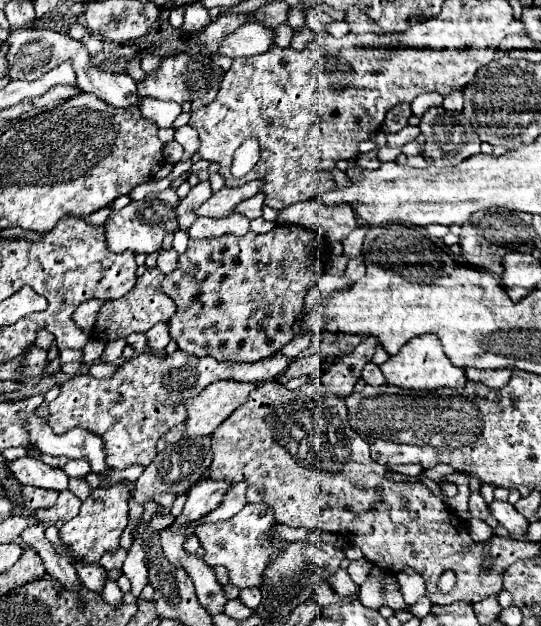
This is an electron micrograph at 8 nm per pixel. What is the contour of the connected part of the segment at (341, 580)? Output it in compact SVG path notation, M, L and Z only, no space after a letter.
M342 568L338 572L334 572L334 576L328 580L328 584L340 596L354 596L354 594L358 594L358 586L352 582L350 574L346 570L342 570Z

